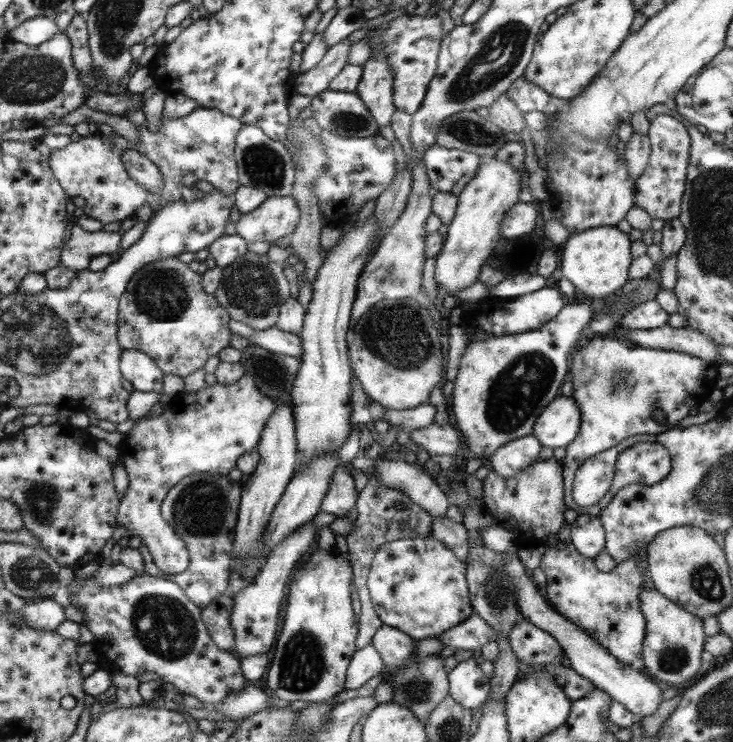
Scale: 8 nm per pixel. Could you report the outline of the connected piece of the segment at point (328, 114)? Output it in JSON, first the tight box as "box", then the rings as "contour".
{"box":[309,90,378,138],"contour":[[[325,90],[309,104],[322,130],[348,138],[369,138],[378,134],[378,124],[357,93]]]}

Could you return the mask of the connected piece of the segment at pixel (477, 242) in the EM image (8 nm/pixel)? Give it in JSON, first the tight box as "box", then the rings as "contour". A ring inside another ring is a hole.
{"box":[435,158,522,296],"contour":[[[495,158],[480,161],[480,168],[457,196],[454,218],[446,228],[443,249],[437,255],[435,280],[438,286],[446,289],[447,295],[453,296],[455,292],[468,288],[478,278],[480,267],[503,238],[501,222],[506,213],[518,204],[520,186],[522,176],[512,164]]]}

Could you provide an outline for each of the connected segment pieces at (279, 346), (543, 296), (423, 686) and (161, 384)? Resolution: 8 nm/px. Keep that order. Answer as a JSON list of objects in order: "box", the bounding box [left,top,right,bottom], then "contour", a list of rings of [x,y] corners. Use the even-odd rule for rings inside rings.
[{"box":[249,326,303,360],"contour":[[[275,326],[266,330],[255,330],[249,342],[261,346],[264,350],[298,360],[303,354],[302,339],[297,334],[284,332]]]},{"box":[462,283,569,336],"contour":[[[553,283],[548,287],[541,288],[540,291],[518,296],[518,298],[507,300],[487,297],[479,300],[475,309],[463,310],[462,321],[467,322],[473,331],[477,330],[476,328],[482,328],[486,334],[491,336],[517,335],[521,332],[533,331],[544,323],[550,322],[560,314],[564,305],[568,304],[569,301]]]},{"box":[371,624,449,725],"contour":[[[384,624],[374,634],[371,644],[381,656],[383,668],[394,672],[391,677],[382,680],[392,686],[390,701],[394,704],[404,704],[406,708],[412,709],[414,716],[418,717],[423,725],[428,724],[430,714],[449,695],[449,672],[444,669],[444,659],[436,654],[417,661],[415,659],[417,641],[397,628]]]},{"box":[121,349,165,392],"contour":[[[138,349],[123,350],[121,355],[122,376],[132,383],[134,391],[158,392],[165,387],[165,374],[148,353]]]}]

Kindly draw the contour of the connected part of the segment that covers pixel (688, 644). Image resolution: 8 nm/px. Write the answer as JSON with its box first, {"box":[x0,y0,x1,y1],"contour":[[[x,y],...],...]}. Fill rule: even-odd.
{"box":[641,588,704,684],"contour":[[[646,588],[641,594],[641,611],[646,621],[646,639],[644,640],[644,667],[653,679],[666,684],[682,684],[690,680],[700,668],[700,656],[704,652],[704,628],[702,619],[694,616],[682,605],[674,604],[668,597],[662,596],[657,589]]]}

